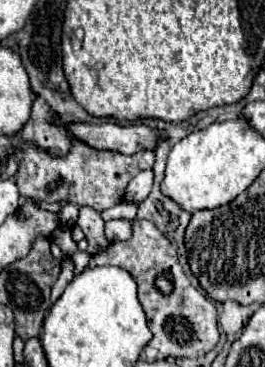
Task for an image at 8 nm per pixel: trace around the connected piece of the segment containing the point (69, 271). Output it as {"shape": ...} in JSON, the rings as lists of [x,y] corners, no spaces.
{"shape":[[[70,256],[68,260],[62,262],[62,274],[60,274],[58,282],[56,282],[54,288],[52,288],[52,302],[58,300],[58,296],[64,292],[66,284],[68,284],[72,278],[74,278],[74,262],[72,262],[72,256]]]}

